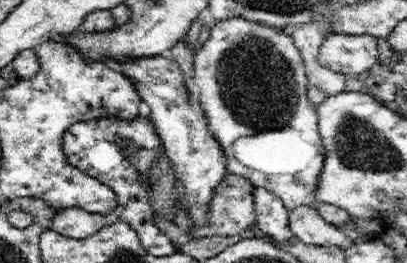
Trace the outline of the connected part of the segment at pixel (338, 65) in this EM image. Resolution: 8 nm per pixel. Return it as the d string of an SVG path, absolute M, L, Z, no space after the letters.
M332 34L323 41L317 58L326 69L344 73L347 77L361 77L376 65L377 55L376 37Z

